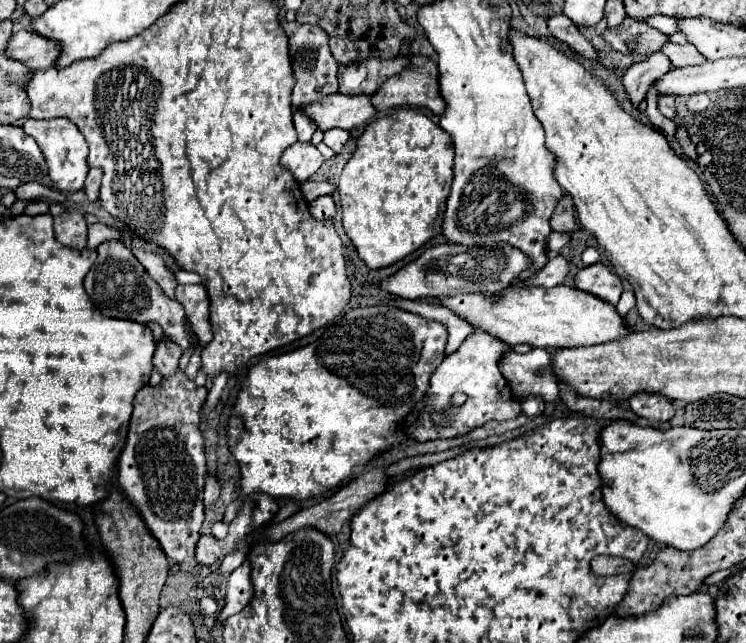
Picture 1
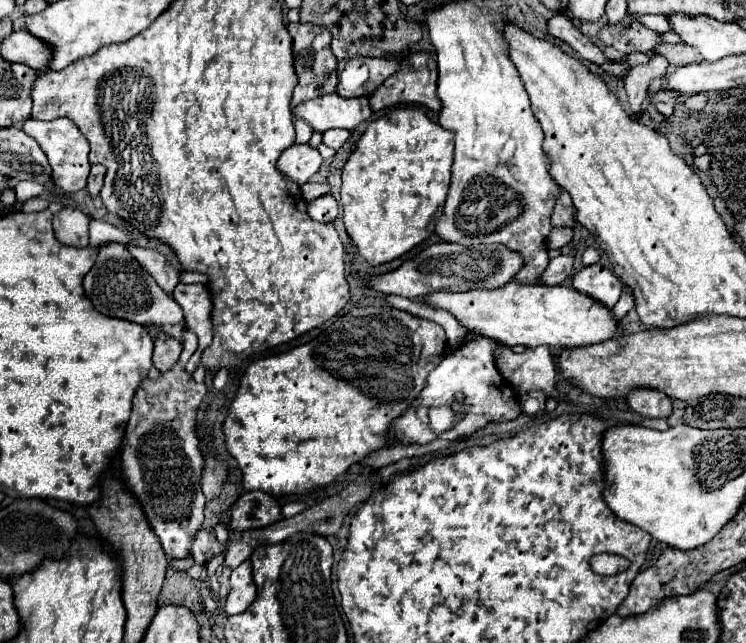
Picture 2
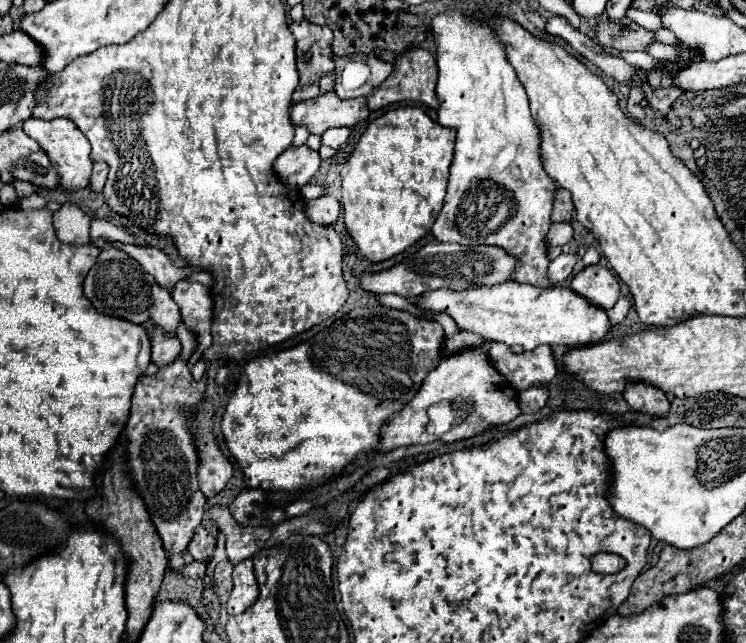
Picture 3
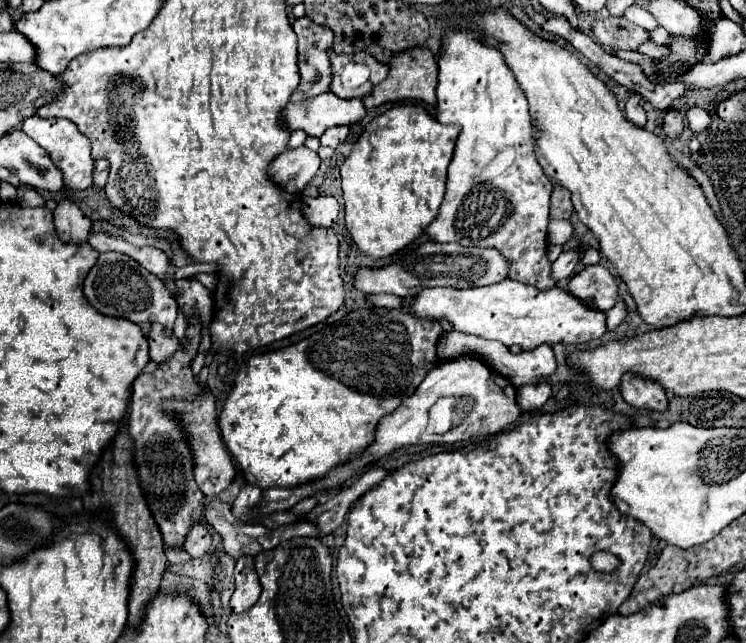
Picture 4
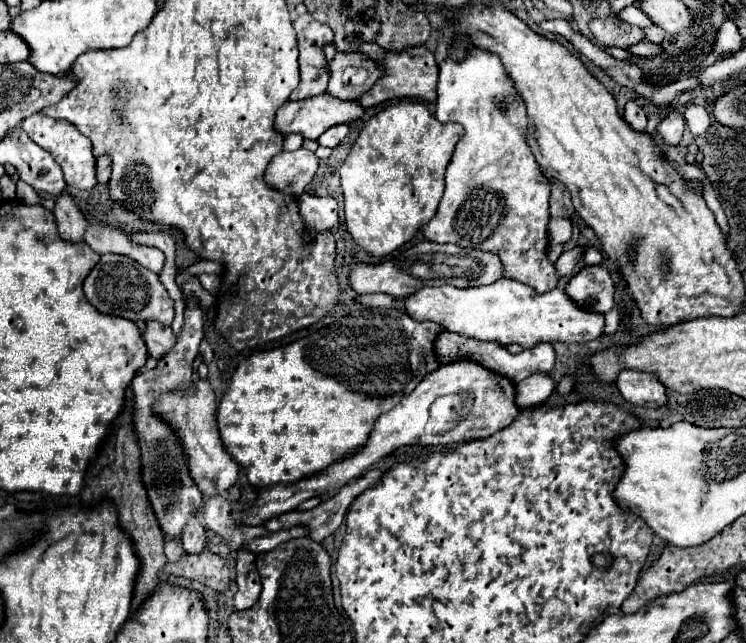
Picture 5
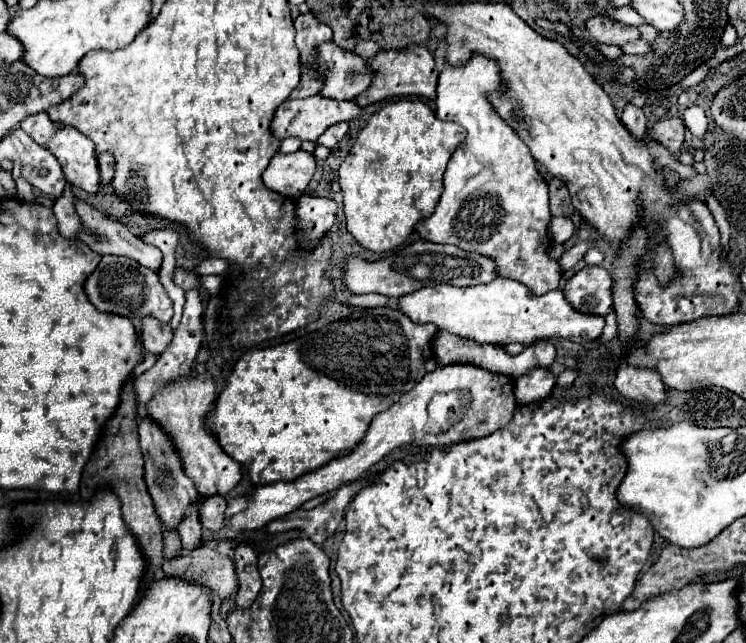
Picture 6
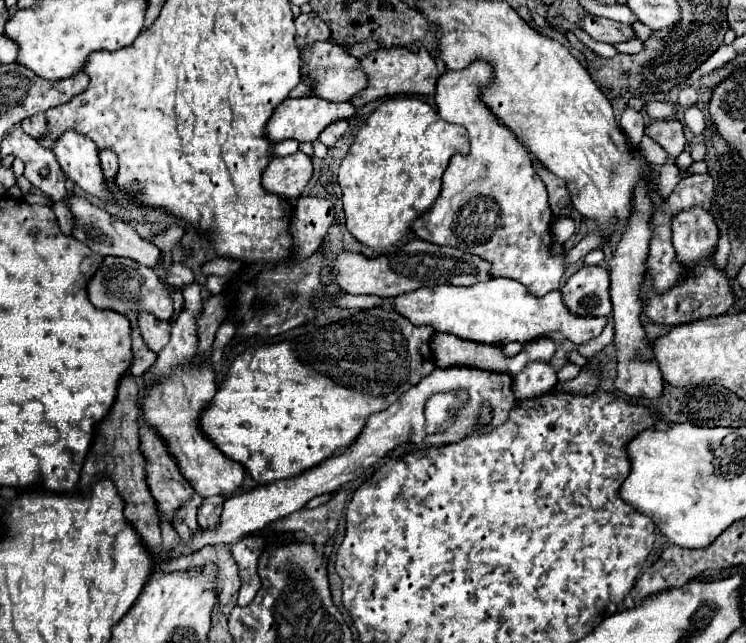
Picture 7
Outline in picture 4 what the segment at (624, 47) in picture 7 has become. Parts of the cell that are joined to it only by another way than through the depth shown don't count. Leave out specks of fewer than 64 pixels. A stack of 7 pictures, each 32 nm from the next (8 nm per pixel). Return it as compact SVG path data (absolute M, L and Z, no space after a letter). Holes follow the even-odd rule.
M646 42L646 44L642 44L642 48L640 48L638 52L646 54L646 56L650 56L650 58L654 58L654 60L660 60L660 58L668 56L670 48L668 48L668 46L664 46L664 44L656 44L656 42Z

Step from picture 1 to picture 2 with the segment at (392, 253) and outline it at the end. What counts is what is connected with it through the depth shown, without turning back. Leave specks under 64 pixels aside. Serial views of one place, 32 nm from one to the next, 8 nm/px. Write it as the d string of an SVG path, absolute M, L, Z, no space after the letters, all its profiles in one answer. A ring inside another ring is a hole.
M398 106L387 112L378 120L372 120L366 128L366 132L360 136L360 140L356 142L356 150L352 152L352 156L348 158L348 162L344 164L342 168L342 208L344 208L344 226L346 226L346 232L348 236L354 240L354 244L358 246L358 252L360 256L364 256L364 260L370 264L370 266L380 266L380 264L386 264L386 262L392 262L396 258L400 258L402 254L410 252L412 248L416 248L418 244L422 244L428 236L434 234L434 228L436 228L436 220L442 216L442 210L444 210L444 200L446 200L446 194L448 194L448 186L450 186L450 166L452 166L452 160L454 160L454 136L452 132L444 130L440 124L432 122L432 120L419 108L415 106ZM306 182L300 188L302 188L302 198L307 202L330 192L330 186L328 184L314 184L314 182Z

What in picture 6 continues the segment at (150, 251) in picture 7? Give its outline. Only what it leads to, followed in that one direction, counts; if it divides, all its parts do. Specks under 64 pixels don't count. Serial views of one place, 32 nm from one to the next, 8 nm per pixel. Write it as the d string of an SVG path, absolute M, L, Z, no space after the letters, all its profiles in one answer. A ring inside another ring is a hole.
M76 202L76 212L84 222L80 240L88 244L98 254L114 254L136 260L140 266L146 266L154 272L162 266L162 252L150 244L138 240L124 224L108 220L102 212L92 208L86 202Z

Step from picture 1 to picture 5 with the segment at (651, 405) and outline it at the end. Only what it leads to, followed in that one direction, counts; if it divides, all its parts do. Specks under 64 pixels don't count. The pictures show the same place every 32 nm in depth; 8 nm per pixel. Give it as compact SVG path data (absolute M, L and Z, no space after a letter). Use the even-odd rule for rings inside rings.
M624 370L616 382L620 394L626 402L642 408L662 408L666 406L666 388L656 376L636 370Z

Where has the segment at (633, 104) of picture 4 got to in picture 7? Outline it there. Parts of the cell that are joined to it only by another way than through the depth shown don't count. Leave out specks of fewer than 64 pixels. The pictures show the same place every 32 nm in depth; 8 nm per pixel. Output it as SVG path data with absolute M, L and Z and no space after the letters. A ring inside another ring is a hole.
M626 108L622 118L620 118L620 126L622 126L622 130L626 132L626 136L632 144L640 144L640 140L644 136L644 126L646 126L644 116L642 116L640 110Z

